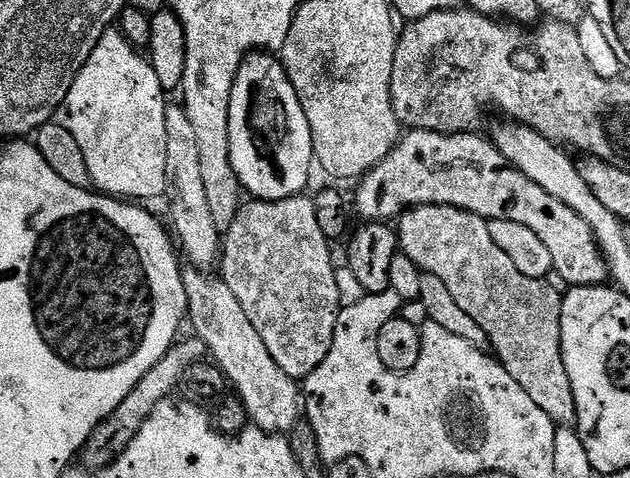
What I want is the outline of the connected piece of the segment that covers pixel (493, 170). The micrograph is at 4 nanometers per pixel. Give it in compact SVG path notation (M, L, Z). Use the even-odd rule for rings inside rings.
M408 130L396 143L391 154L387 154L373 170L359 179L360 191L356 194L356 210L361 214L361 219L364 222L387 223L389 220L399 219L405 208L453 206L482 216L489 222L510 220L514 224L522 224L522 228L530 228L530 232L534 232L534 236L538 236L538 240L546 244L555 277L568 282L569 287L605 285L610 278L608 265L586 220L582 220L578 212L566 208L562 200L554 200L554 196L550 196L546 188L534 184L534 180L527 178L520 170L515 170L506 158L497 152L487 137L479 138L478 135L476 132L439 134L425 130Z

